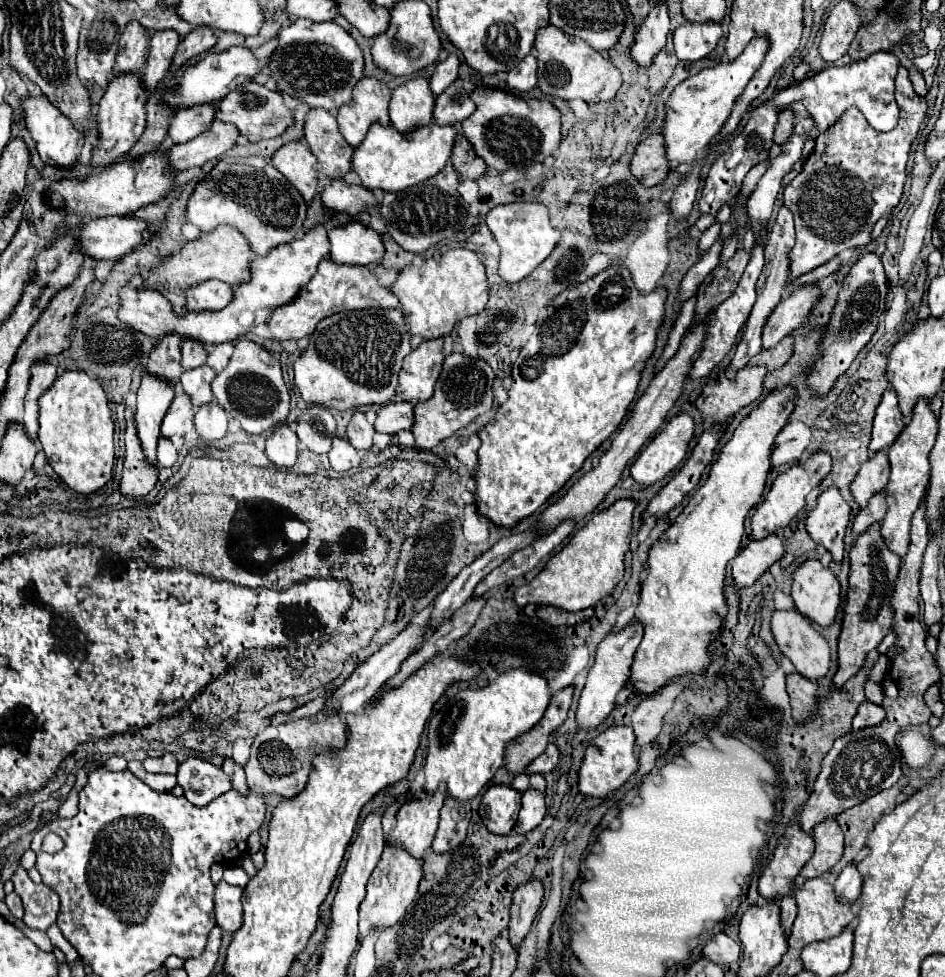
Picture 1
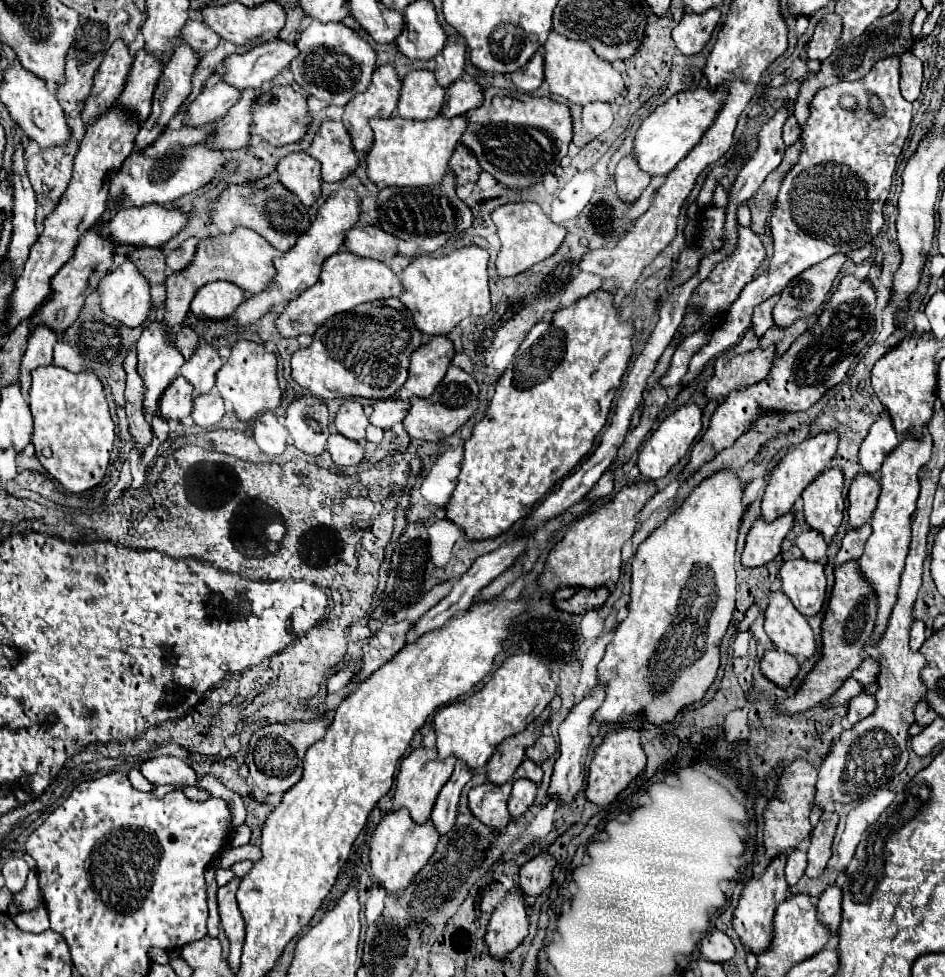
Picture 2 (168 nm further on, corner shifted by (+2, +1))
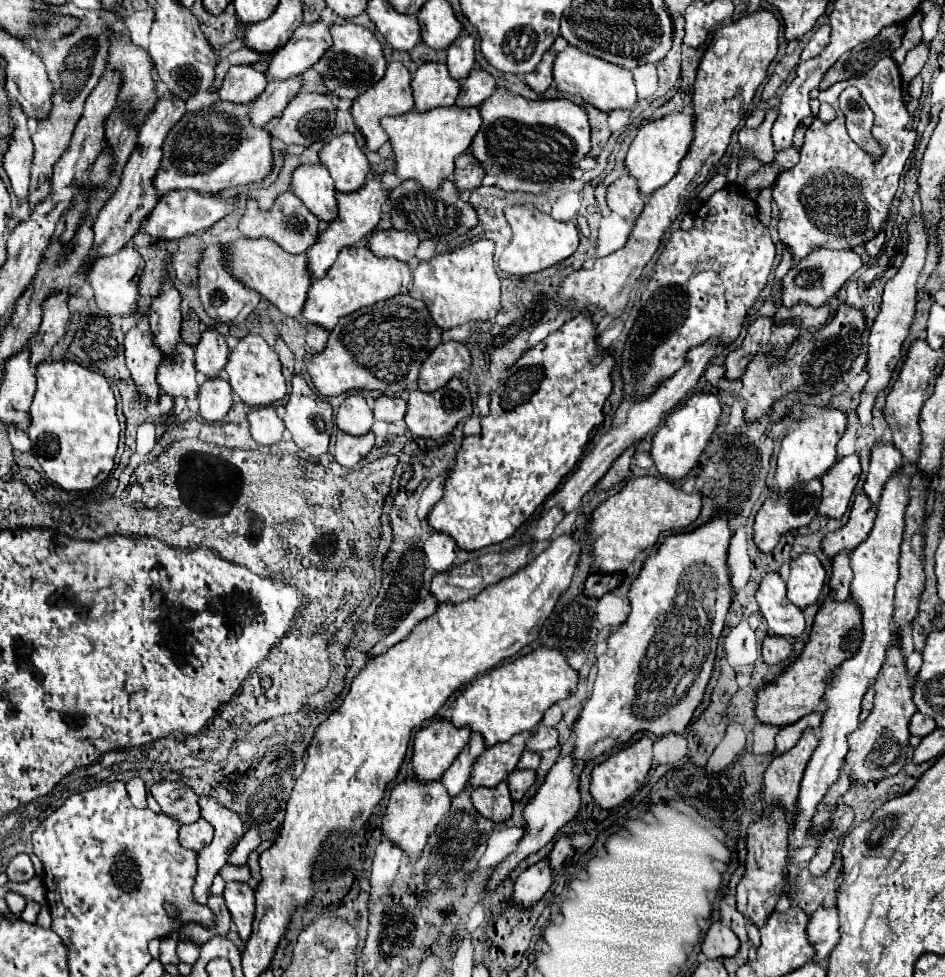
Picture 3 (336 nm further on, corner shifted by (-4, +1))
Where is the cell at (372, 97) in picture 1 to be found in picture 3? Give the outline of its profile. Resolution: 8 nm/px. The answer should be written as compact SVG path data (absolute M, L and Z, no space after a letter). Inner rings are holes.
M391 62L387 66L387 72L385 76L375 84L371 86L367 92L363 92L363 96L357 96L353 100L353 106L351 106L351 114L353 114L353 120L357 124L357 128L361 130L361 134L365 136L365 142L367 142L367 148L369 150L379 150L385 142L387 142L387 134L383 132L383 128L379 126L379 120L383 116L399 116L399 114L405 114L413 108L413 94L411 94L411 74L409 70L401 64L401 62Z

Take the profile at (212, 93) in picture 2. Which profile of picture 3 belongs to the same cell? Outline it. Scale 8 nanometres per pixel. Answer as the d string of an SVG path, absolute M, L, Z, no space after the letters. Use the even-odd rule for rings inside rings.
M233 66L219 88L219 100L249 104L251 100L255 100L255 96L259 96L259 92L263 92L265 86L267 78L259 70L251 66Z

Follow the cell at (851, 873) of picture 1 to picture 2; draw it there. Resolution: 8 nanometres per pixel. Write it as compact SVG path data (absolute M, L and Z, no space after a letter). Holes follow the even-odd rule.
M829 886L817 902L817 920L821 920L821 924L825 922L827 928L837 934L839 930L839 922L841 922L841 888L837 886Z

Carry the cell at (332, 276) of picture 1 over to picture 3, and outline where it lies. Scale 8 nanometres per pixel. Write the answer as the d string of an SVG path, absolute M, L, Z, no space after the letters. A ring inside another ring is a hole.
M361 242L351 248L343 248L335 264L329 268L327 276L313 280L301 316L311 324L331 330L335 328L341 316L371 306L379 300L387 300L395 294L409 294L409 286L411 286L411 272L405 262L391 258L377 258L373 252L369 252L367 244Z

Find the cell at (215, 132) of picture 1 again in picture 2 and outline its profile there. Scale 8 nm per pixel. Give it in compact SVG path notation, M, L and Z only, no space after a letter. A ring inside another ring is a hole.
M253 88L243 90L241 100L227 112L223 120L219 120L217 134L209 136L209 148L223 148L223 150L237 150L245 148L251 138L251 122L253 122L253 104L257 100L257 94Z

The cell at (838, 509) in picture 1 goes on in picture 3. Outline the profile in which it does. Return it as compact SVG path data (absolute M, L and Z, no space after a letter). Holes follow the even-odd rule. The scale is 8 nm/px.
M857 454L837 460L821 478L823 498L817 514L827 518L841 518L849 506L851 494L861 476L861 466Z

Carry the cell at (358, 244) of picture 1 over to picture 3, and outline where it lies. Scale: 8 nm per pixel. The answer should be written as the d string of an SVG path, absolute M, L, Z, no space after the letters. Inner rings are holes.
M375 230L367 238L367 246L375 256L381 258L397 258L397 260L411 260L419 246L417 236L409 236L407 232L399 230Z

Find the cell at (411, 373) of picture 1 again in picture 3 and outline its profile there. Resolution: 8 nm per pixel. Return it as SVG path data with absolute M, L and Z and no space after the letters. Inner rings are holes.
M441 342L431 356L423 362L419 374L419 390L435 392L445 386L453 376L459 376L463 370L471 366L471 354L461 342Z

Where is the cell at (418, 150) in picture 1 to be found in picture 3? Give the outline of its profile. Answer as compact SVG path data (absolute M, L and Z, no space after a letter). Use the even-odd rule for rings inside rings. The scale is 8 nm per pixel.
M435 108L431 112L419 114L415 110L401 116L385 116L381 118L381 126L389 136L393 158L395 158L395 174L399 180L413 178L421 186L435 190L443 180L453 174L453 160L461 152L465 152L481 126L481 116L477 108Z

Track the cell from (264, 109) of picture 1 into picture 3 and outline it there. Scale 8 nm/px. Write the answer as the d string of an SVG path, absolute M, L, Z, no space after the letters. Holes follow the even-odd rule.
M299 92L287 108L281 112L281 116L271 118L263 128L271 134L273 140L283 142L283 144L301 144L301 146L311 146L313 142L325 140L335 122L335 104L331 96L319 94L319 92Z

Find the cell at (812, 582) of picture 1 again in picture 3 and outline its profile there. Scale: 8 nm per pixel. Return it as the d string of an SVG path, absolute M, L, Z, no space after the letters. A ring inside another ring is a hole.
M801 554L791 560L791 574L787 580L787 598L799 608L813 606L825 586L825 568L815 554Z

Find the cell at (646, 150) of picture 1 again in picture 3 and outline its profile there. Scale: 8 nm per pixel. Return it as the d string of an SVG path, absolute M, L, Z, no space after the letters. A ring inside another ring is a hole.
M625 174L609 186L607 204L621 218L637 220L637 216L641 214L641 210L645 206L645 196L639 192L637 180L633 180L633 176Z

